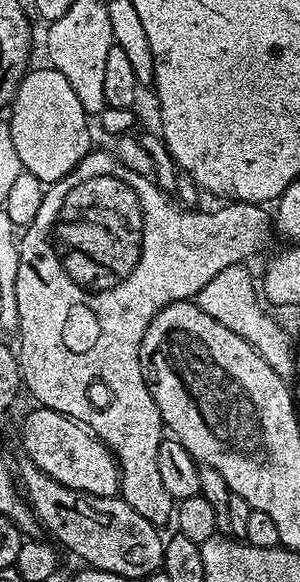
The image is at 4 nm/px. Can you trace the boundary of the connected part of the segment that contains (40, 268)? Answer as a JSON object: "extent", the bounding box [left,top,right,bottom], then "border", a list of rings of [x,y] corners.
{"extent":[16,150,273,524],"border":[[[110,150],[88,151],[87,156],[68,175],[61,177],[44,190],[37,215],[33,217],[32,223],[26,226],[18,240],[20,265],[17,268],[16,279],[17,313],[19,314],[17,358],[22,386],[26,390],[27,387],[31,390],[32,397],[36,399],[34,402],[38,406],[48,407],[57,413],[69,416],[76,423],[82,423],[91,434],[97,435],[106,447],[110,447],[112,455],[115,456],[115,462],[119,464],[121,498],[133,509],[137,509],[137,513],[148,517],[159,515],[160,524],[172,522],[177,503],[172,499],[169,489],[165,489],[165,485],[161,482],[161,472],[157,470],[157,449],[165,438],[165,428],[161,413],[157,409],[157,401],[153,401],[145,377],[141,373],[139,350],[141,341],[145,337],[145,329],[151,324],[158,311],[165,310],[171,303],[194,300],[199,291],[205,289],[205,285],[209,285],[209,281],[213,281],[217,273],[221,273],[221,269],[234,263],[247,261],[254,251],[261,250],[270,241],[271,235],[273,236],[273,219],[269,211],[266,211],[268,209],[266,206],[227,201],[222,204],[224,207],[219,207],[216,211],[182,211],[167,195],[170,194],[164,188],[157,186],[154,178],[133,173],[133,169],[125,169],[125,165],[121,165],[119,158]]]}

